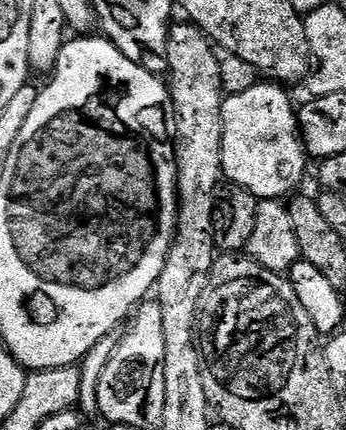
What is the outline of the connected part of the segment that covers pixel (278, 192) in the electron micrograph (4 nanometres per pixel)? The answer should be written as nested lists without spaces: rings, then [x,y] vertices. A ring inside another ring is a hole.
[[[260,84],[249,88],[247,94],[233,94],[223,100],[223,177],[260,200],[294,195],[309,163],[299,137],[296,107],[291,107],[291,98],[283,90],[279,84]]]

